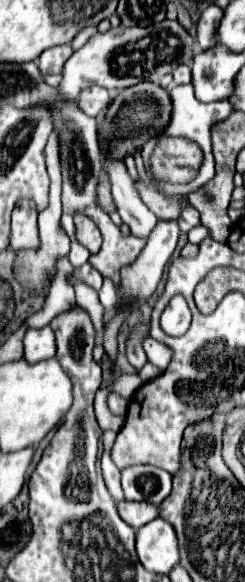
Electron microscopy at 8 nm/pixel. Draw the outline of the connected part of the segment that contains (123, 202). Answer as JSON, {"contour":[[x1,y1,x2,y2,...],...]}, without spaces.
{"contour":[[104,161,104,171,110,177,112,183,112,197,118,207,118,213,124,223,128,223,132,235,148,239,148,233,158,223,158,217,140,201,140,195,136,193,136,185,132,183,126,165,122,161]]}

